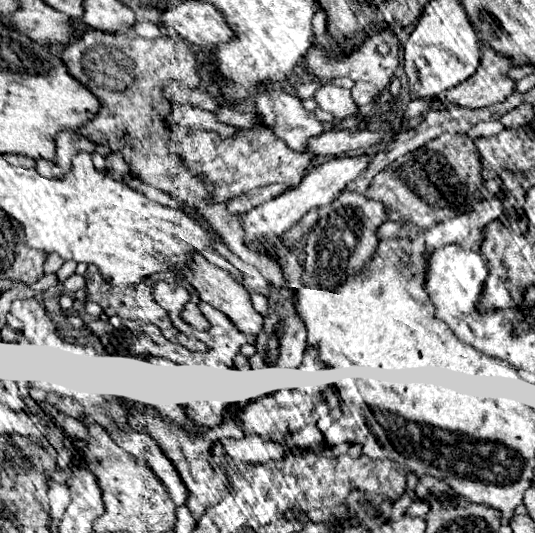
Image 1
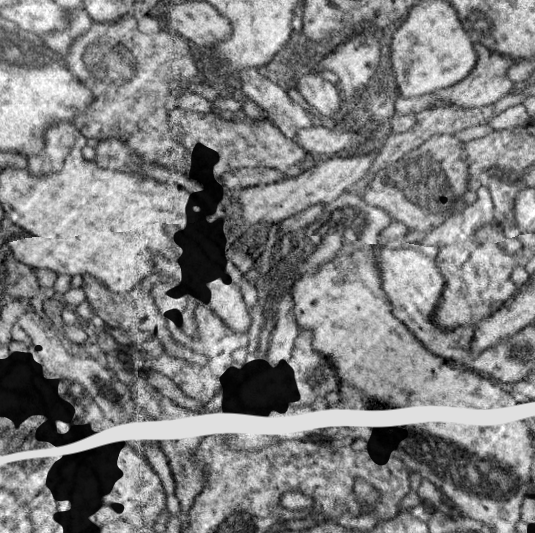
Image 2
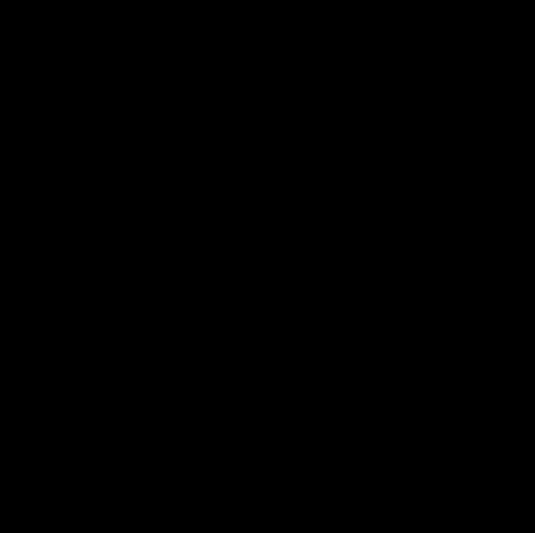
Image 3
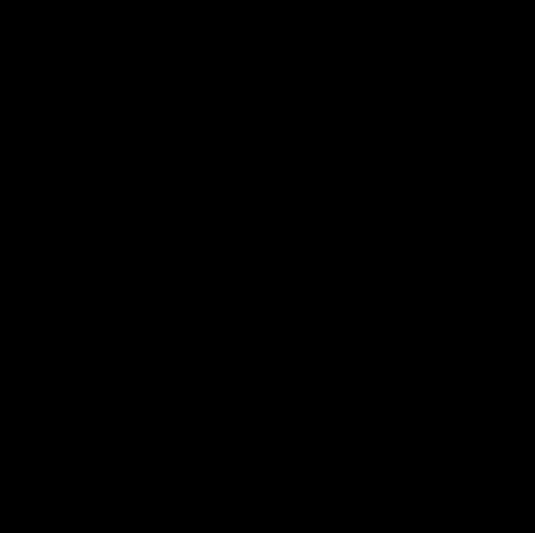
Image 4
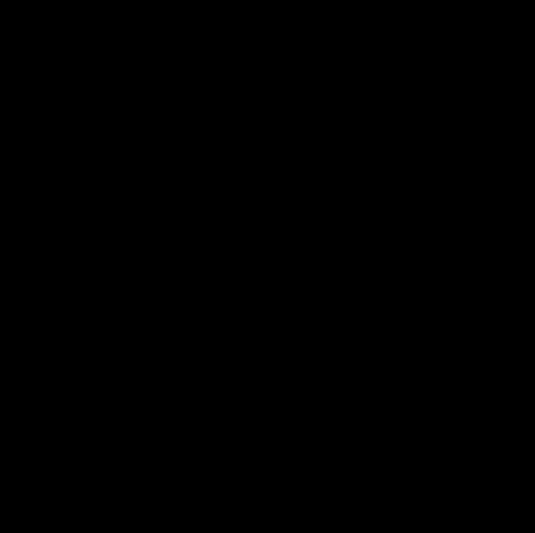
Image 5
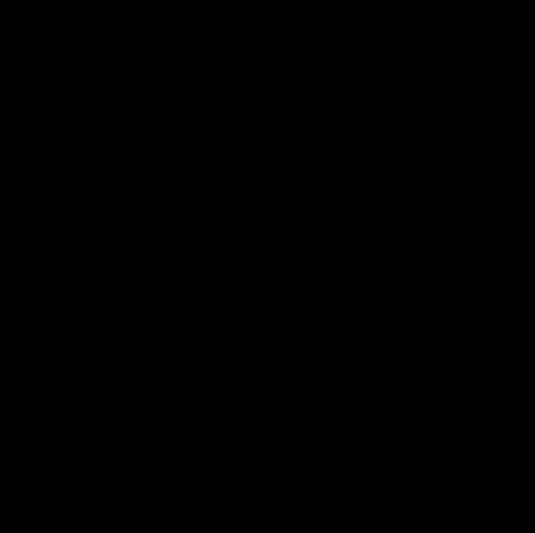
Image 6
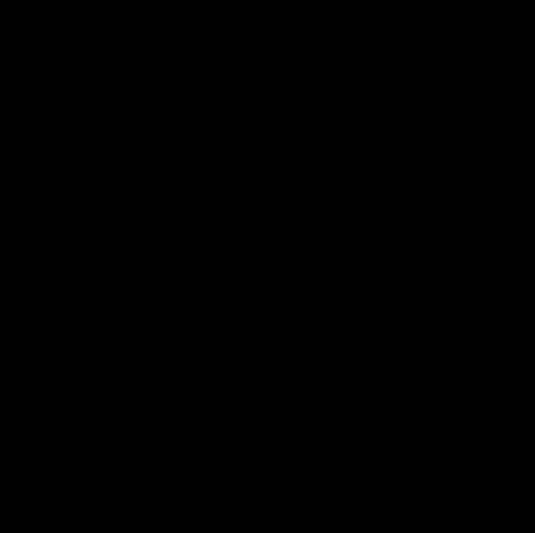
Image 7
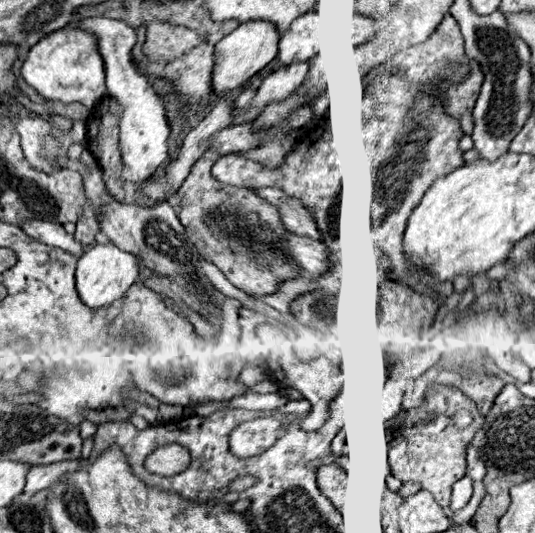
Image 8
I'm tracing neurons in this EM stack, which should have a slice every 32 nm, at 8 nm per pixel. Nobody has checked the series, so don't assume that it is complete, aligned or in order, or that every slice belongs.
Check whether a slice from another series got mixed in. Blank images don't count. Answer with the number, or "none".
none

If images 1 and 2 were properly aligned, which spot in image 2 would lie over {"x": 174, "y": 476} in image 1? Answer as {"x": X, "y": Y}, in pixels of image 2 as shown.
{"x": 166, "y": 468}

